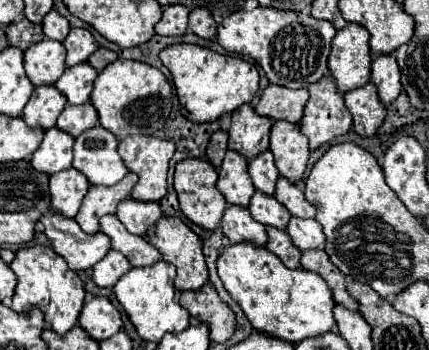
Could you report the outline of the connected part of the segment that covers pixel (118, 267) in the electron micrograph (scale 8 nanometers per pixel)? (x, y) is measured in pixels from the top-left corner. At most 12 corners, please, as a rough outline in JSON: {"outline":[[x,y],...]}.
{"outline":[[109,250],[93,266],[93,280],[101,288],[113,288],[131,268],[127,258]]}

